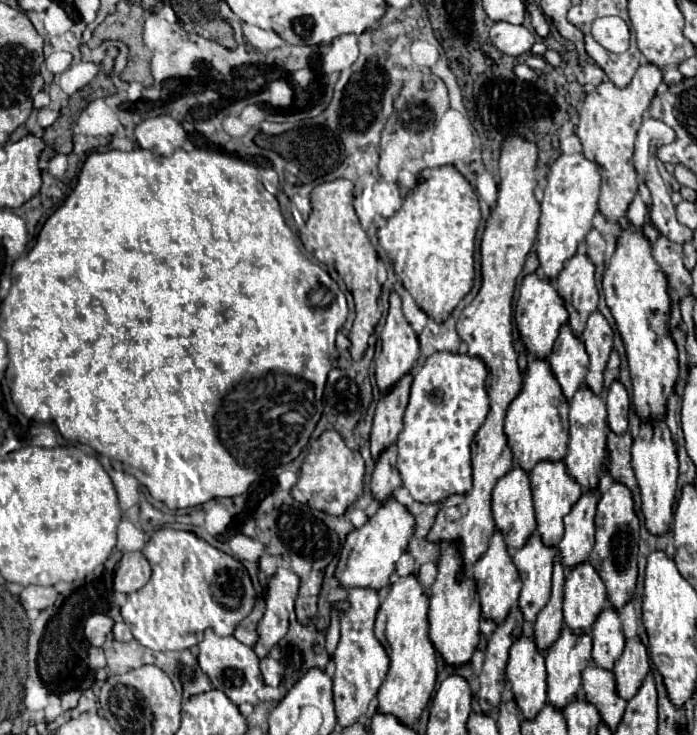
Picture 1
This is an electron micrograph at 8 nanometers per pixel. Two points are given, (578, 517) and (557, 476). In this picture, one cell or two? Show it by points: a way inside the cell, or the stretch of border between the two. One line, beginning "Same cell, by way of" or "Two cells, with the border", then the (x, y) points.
Two cells, with the border (557, 546), (562, 540), (565, 531), (564, 517), (572, 510), (574, 503), (578, 501), (583, 490)

